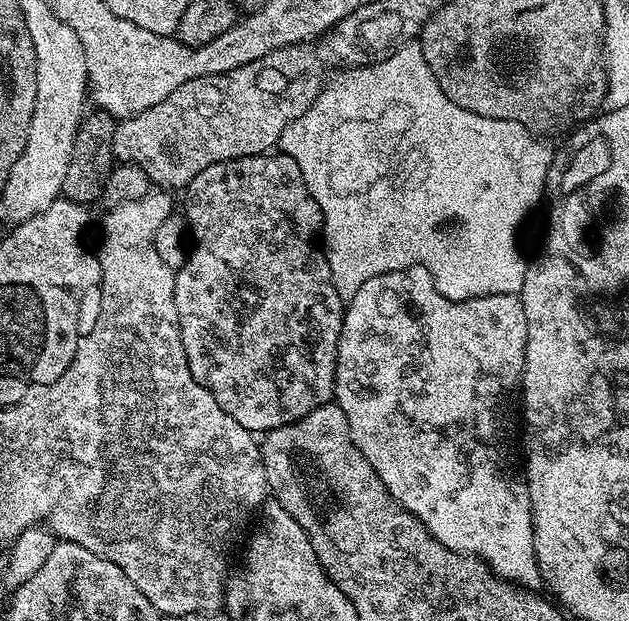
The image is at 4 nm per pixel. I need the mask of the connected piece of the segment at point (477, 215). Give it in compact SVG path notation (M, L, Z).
M414 41L401 47L387 61L379 61L375 65L366 67L350 67L342 69L330 78L319 97L287 129L283 129L279 147L284 154L289 155L299 165L299 173L303 173L307 189L311 197L319 205L325 222L323 224L323 247L333 284L342 300L348 301L355 297L355 293L371 277L379 277L383 273L392 271L406 271L408 267L425 267L431 273L433 284L443 289L443 294L451 301L474 299L484 295L517 295L520 292L525 273L527 259L521 256L517 248L517 230L521 222L536 209L542 206L543 196L547 191L549 182L549 167L553 163L554 148L548 147L544 138L533 134L529 128L515 121L503 121L473 113L455 105L451 97L439 85L435 73L431 73L431 65L421 52L420 42Z

